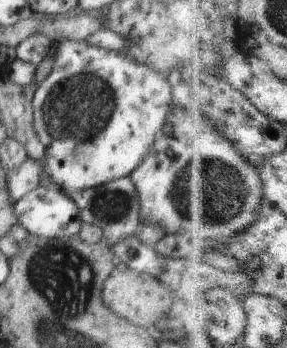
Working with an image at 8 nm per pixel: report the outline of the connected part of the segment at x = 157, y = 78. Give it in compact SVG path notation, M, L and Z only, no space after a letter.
M86 39L56 40L52 72L39 84L33 96L34 130L45 148L44 168L51 184L65 193L82 192L128 177L150 152L156 134L166 122L171 103L169 80L154 68L134 64L126 54L92 46Z

